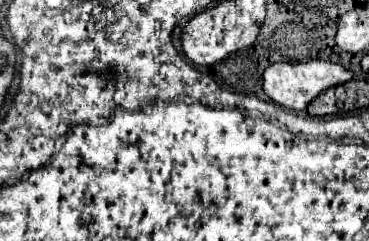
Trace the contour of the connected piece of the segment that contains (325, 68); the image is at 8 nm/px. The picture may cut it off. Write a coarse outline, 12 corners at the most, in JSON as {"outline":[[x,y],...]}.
{"outline":[[324,60],[270,64],[264,92],[288,110],[352,78]]}

